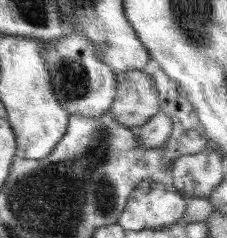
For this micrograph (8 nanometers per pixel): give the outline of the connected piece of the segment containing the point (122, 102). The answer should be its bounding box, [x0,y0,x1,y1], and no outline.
[110,70,160,129]

